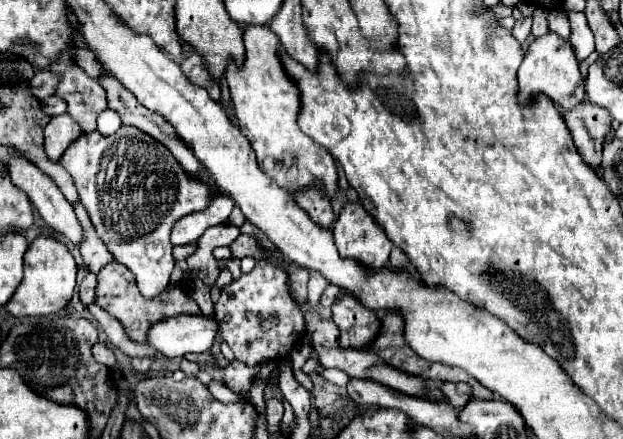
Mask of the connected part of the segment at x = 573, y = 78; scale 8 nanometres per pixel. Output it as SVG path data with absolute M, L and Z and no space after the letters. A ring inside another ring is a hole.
M547 32L545 36L535 38L529 44L519 68L519 100L527 104L537 94L549 96L563 110L571 110L585 98L583 76L579 72L579 62L573 54L573 46L569 46L567 38L561 38L555 32Z

